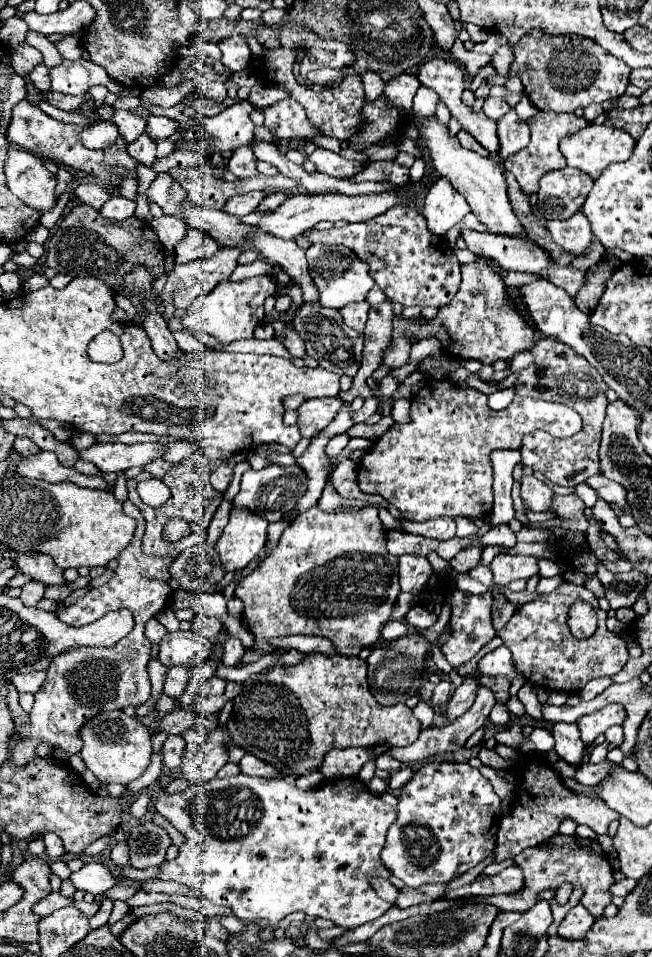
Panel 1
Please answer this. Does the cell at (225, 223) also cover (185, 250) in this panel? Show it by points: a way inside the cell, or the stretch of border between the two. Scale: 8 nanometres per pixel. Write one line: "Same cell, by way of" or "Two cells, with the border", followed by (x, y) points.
Two cells, with the border (188, 227), (193, 227), (202, 230), (204, 233), (210, 235), (210, 237), (213, 237), (215, 240), (218, 240), (218, 243), (220, 245)

